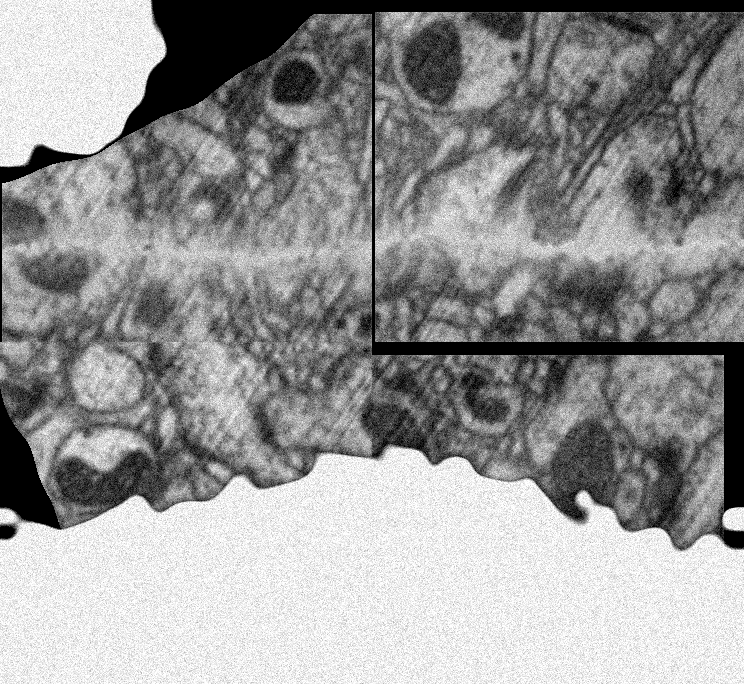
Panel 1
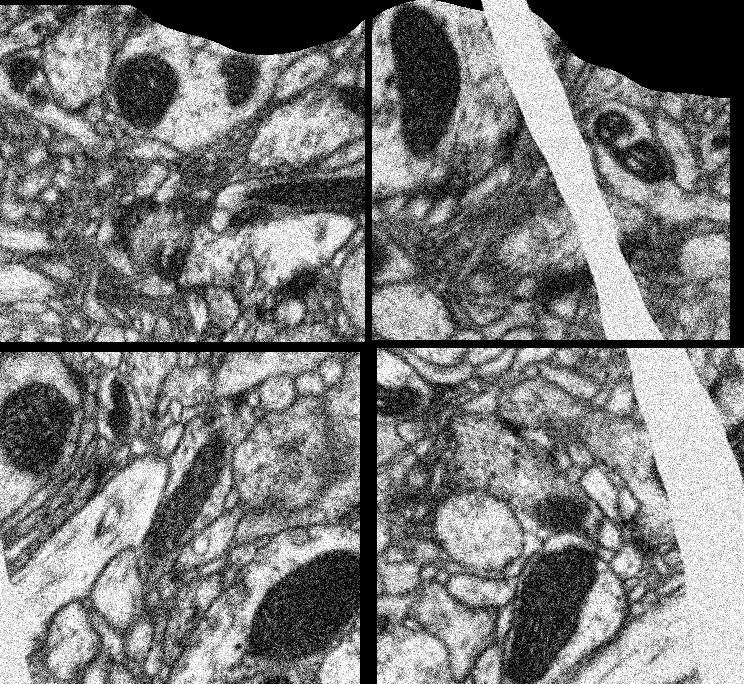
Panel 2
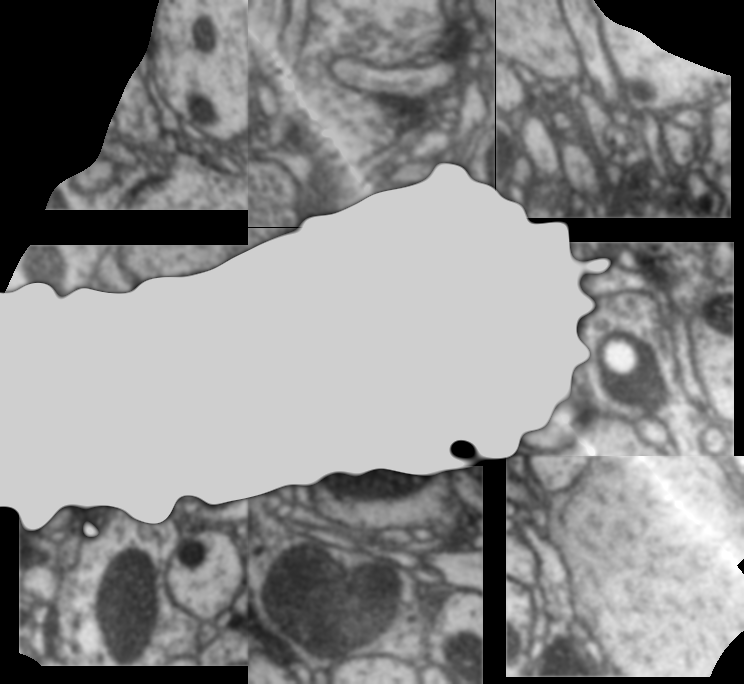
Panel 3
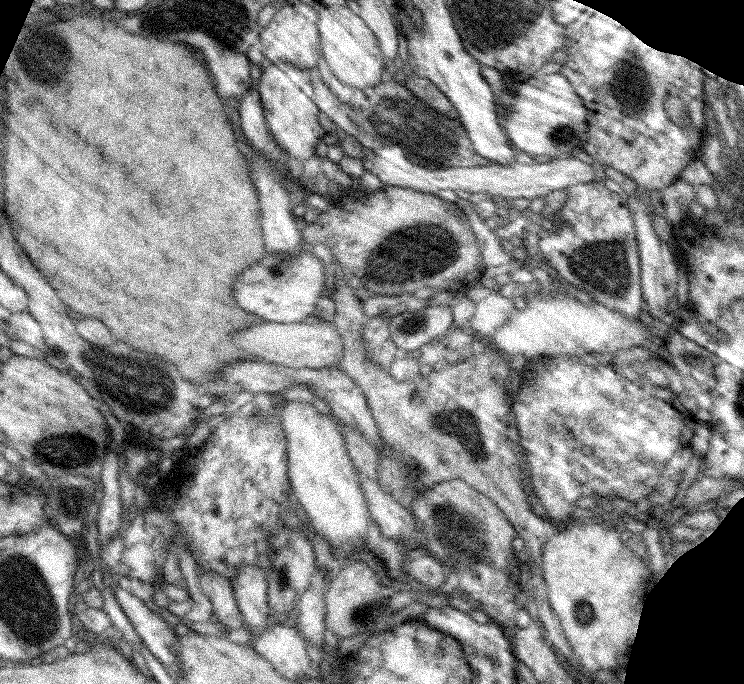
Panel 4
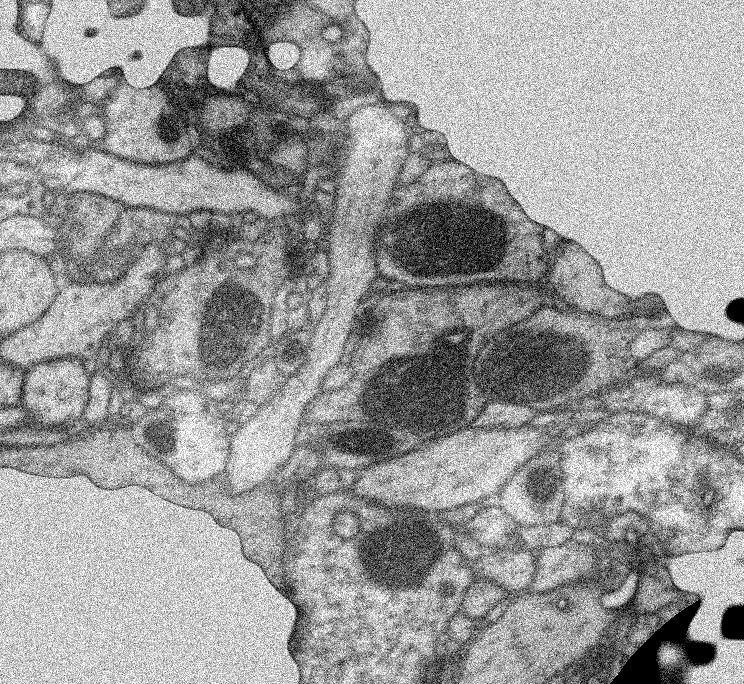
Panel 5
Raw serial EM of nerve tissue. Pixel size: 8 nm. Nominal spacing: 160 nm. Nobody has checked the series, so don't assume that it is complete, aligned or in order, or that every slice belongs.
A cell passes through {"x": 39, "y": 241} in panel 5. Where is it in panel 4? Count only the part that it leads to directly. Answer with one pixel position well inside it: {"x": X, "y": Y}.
{"x": 376, "y": 16}

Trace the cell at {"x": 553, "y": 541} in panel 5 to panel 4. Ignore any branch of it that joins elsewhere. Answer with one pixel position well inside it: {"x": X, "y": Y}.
{"x": 311, "y": 629}

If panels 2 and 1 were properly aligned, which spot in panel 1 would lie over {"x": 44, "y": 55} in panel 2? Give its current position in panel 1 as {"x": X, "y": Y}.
{"x": 333, "y": 63}

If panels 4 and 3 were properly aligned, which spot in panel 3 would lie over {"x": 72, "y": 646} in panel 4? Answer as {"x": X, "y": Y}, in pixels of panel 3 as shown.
{"x": 708, "y": 92}

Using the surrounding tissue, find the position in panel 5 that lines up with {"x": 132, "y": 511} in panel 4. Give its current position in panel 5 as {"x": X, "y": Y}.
{"x": 338, "y": 683}

